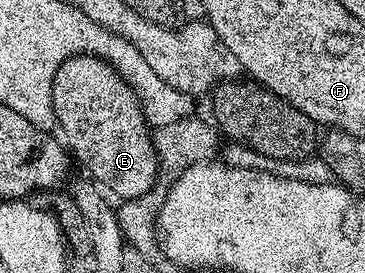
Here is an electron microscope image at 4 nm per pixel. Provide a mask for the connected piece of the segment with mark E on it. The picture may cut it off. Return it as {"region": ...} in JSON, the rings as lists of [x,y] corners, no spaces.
{"region":[[[93,55],[70,57],[54,77],[52,91],[54,104],[54,119],[57,128],[62,128],[61,136],[64,144],[72,154],[73,160],[78,161],[87,169],[89,176],[107,194],[122,201],[134,201],[140,195],[149,193],[158,181],[158,145],[150,138],[151,126],[146,123],[146,114],[142,112],[142,104],[134,93],[134,89],[106,61]]]}

